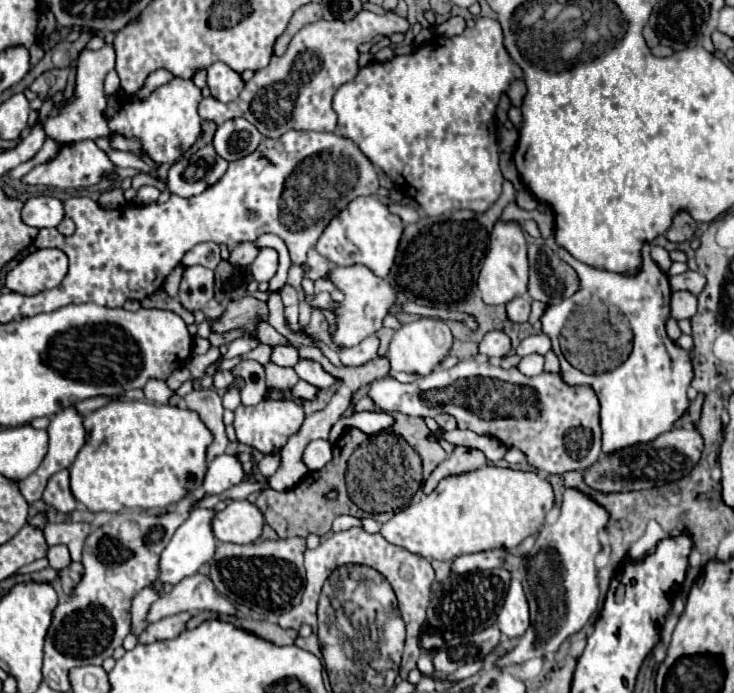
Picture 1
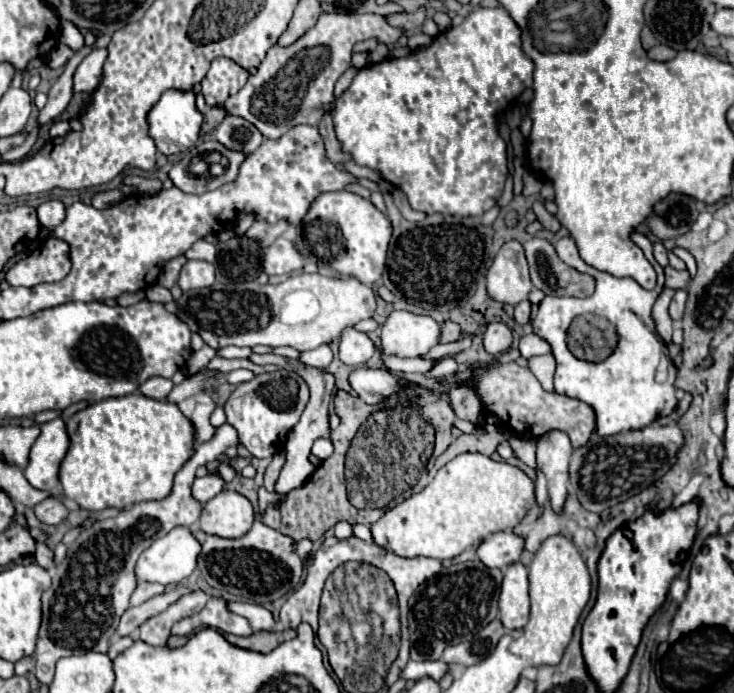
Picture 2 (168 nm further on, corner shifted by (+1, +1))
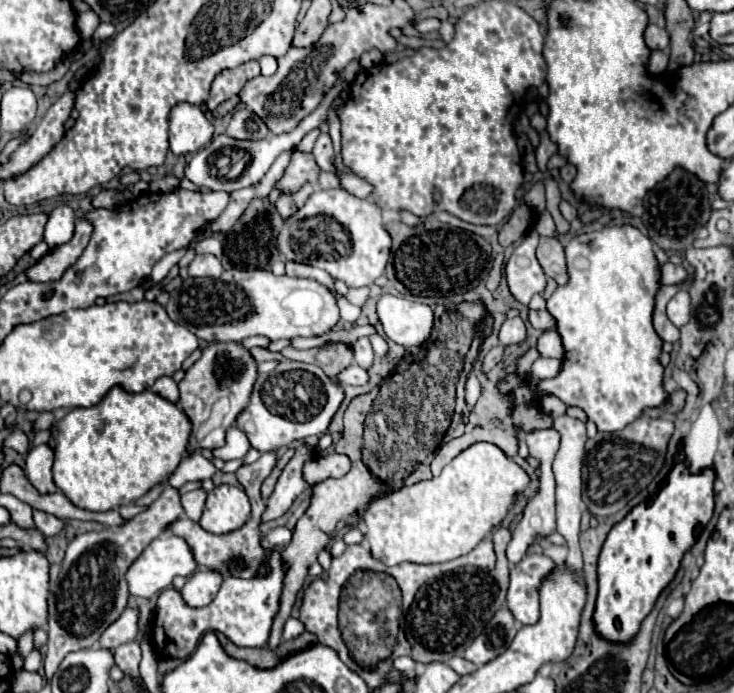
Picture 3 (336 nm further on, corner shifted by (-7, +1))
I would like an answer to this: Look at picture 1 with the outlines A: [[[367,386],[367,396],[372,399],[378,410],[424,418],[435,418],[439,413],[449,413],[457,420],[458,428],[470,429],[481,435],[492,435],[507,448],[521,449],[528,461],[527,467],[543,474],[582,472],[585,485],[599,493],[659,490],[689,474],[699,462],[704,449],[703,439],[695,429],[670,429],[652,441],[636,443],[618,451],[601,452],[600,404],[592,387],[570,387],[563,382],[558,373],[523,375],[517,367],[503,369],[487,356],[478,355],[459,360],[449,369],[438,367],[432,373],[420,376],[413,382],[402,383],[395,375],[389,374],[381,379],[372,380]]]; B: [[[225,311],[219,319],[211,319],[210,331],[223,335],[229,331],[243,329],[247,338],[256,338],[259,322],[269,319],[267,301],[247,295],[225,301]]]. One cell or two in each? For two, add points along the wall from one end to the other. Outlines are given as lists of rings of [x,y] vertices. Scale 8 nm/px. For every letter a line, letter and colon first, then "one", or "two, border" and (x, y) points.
A: two, border (601, 452), (592, 463), (582, 472)
B: one

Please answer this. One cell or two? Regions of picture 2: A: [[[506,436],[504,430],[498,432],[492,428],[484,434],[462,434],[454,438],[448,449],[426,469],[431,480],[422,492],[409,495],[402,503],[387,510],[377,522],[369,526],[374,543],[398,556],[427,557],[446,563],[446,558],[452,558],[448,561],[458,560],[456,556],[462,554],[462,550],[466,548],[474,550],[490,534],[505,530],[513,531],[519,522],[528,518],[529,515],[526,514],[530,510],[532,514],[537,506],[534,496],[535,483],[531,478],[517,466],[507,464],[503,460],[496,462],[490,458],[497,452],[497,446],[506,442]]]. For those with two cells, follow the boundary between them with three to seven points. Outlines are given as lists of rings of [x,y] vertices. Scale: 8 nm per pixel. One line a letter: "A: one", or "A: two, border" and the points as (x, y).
A: two, border (489, 457), (482, 453), (469, 451), (460, 453), (450, 459), (432, 479)

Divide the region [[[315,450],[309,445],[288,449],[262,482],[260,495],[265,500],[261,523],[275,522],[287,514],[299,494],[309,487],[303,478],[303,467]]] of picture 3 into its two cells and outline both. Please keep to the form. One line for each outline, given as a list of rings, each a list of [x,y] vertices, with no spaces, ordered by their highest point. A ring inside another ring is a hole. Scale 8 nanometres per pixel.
[[[305,444],[295,449],[293,457],[286,463],[284,471],[280,474],[274,491],[265,501],[262,524],[273,523],[286,515],[296,497],[308,489],[309,484],[303,478],[303,467],[314,451],[311,446]]]
[[[288,449],[277,461],[277,464],[275,464],[272,472],[270,472],[270,475],[264,479],[264,482],[262,482],[260,495],[263,500],[266,501],[266,499],[268,499],[268,497],[270,497],[270,495],[272,494],[272,491],[274,491],[276,482],[280,474],[284,471],[286,463],[290,461],[291,457],[293,457],[293,453],[293,449]]]

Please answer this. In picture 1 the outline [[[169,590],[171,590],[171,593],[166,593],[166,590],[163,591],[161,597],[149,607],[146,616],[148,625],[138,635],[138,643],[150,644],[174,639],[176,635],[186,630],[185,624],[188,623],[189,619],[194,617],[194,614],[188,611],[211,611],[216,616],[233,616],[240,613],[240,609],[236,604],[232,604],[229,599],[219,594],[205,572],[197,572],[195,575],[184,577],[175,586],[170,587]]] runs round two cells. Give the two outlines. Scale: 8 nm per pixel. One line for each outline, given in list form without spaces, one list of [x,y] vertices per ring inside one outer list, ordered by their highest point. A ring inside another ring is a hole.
[[[205,572],[184,577],[169,590],[171,593],[163,591],[161,597],[149,607],[146,616],[148,624],[183,611],[211,611],[216,616],[233,616],[240,613],[236,604],[219,594]]]
[[[183,611],[176,615],[164,617],[164,619],[160,619],[155,623],[150,623],[138,635],[138,643],[150,644],[166,641],[167,639],[174,639],[176,635],[186,630],[185,624],[193,617],[193,613]]]

